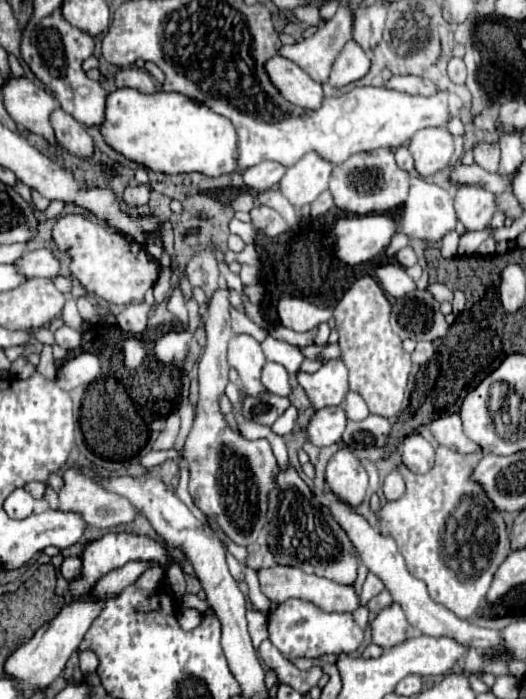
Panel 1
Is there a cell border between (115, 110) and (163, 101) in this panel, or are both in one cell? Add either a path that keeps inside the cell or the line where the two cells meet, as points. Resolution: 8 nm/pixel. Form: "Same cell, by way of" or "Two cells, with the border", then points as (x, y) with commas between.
Same cell, by way of (140, 120)

